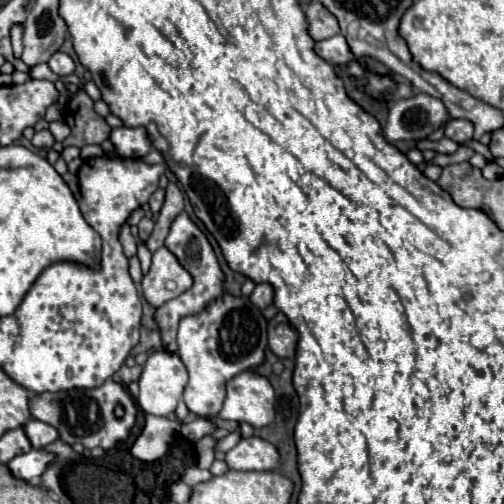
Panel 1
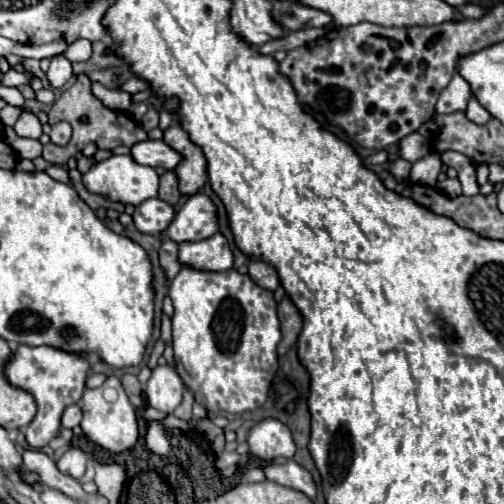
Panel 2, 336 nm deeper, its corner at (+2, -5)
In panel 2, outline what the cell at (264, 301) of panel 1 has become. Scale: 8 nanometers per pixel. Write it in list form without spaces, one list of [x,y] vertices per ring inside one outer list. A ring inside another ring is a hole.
[[[250,261],[248,265],[248,275],[260,285],[260,287],[266,287],[270,291],[274,291],[280,281],[278,281],[278,273],[272,265],[264,263],[264,261]]]

